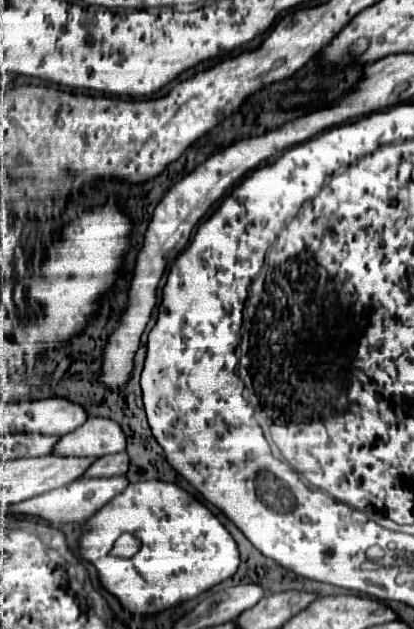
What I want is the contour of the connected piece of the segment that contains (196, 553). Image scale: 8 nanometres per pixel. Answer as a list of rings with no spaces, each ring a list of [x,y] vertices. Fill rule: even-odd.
[[[153,479],[153,481],[129,483],[129,487],[123,493],[111,499],[99,513],[95,513],[85,523],[85,529],[87,533],[79,541],[81,555],[97,567],[103,587],[111,595],[119,597],[123,607],[129,609],[131,613],[157,613],[181,601],[193,599],[199,593],[235,575],[239,567],[237,543],[231,537],[231,533],[223,527],[223,523],[203,503],[199,503],[189,491],[181,489],[175,483],[167,483],[167,481]],[[123,531],[131,533],[133,537],[139,537],[141,541],[141,549],[129,559],[109,555],[113,543]]]

